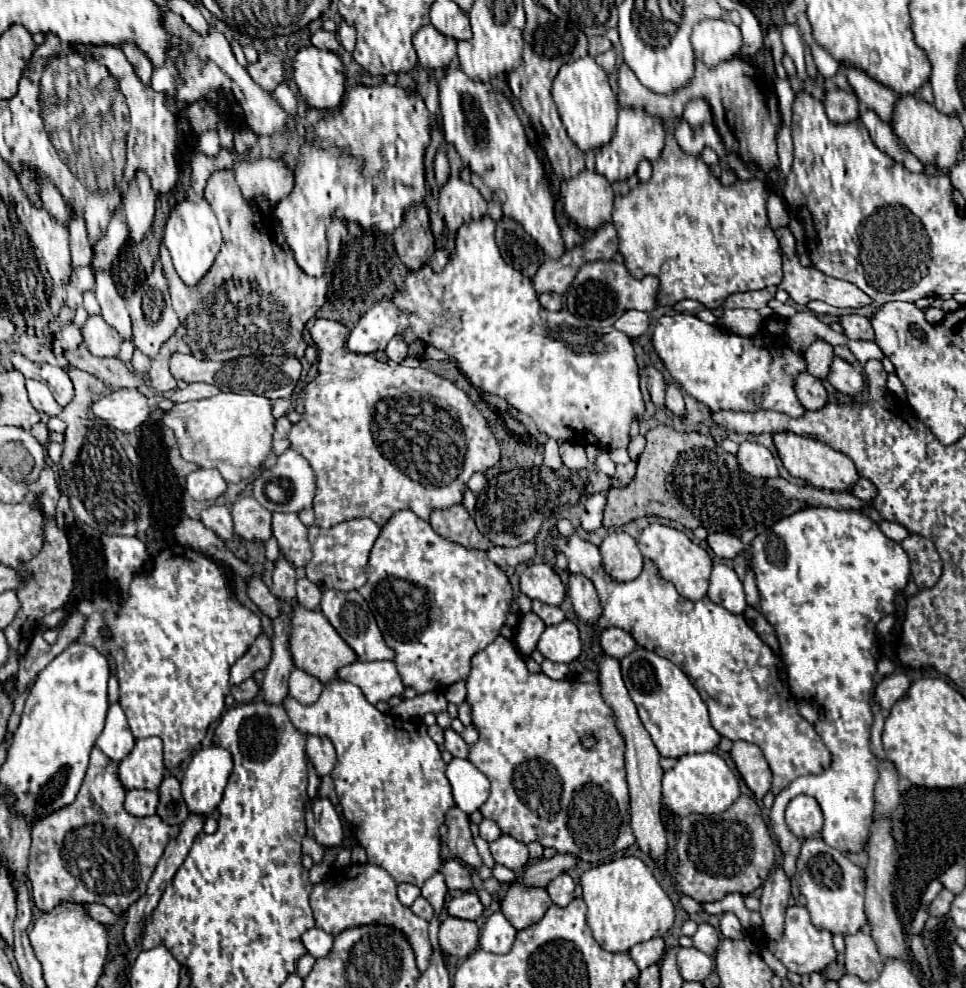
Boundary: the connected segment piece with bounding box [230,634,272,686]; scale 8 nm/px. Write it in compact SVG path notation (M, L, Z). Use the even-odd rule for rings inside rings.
M260 634L250 650L230 668L230 684L236 686L246 678L252 678L256 672L262 672L272 658L272 644L266 634Z

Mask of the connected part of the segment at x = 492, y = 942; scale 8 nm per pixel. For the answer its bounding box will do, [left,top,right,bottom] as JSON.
[480,912,516,954]

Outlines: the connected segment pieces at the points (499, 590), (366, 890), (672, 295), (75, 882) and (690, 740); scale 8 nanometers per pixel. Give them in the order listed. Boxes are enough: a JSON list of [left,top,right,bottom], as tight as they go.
[[358,510,512,694],[310,864,432,972],[612,132,782,310],[28,746,178,916],[620,648,720,758]]

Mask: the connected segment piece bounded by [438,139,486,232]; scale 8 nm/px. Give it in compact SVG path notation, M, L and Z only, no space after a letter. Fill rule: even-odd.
M444 139L442 147L448 156L450 175L448 182L440 188L438 208L440 208L440 214L444 216L448 230L456 232L460 224L468 220L476 220L486 214L486 200L470 182L464 182L460 178L463 164L455 148Z

